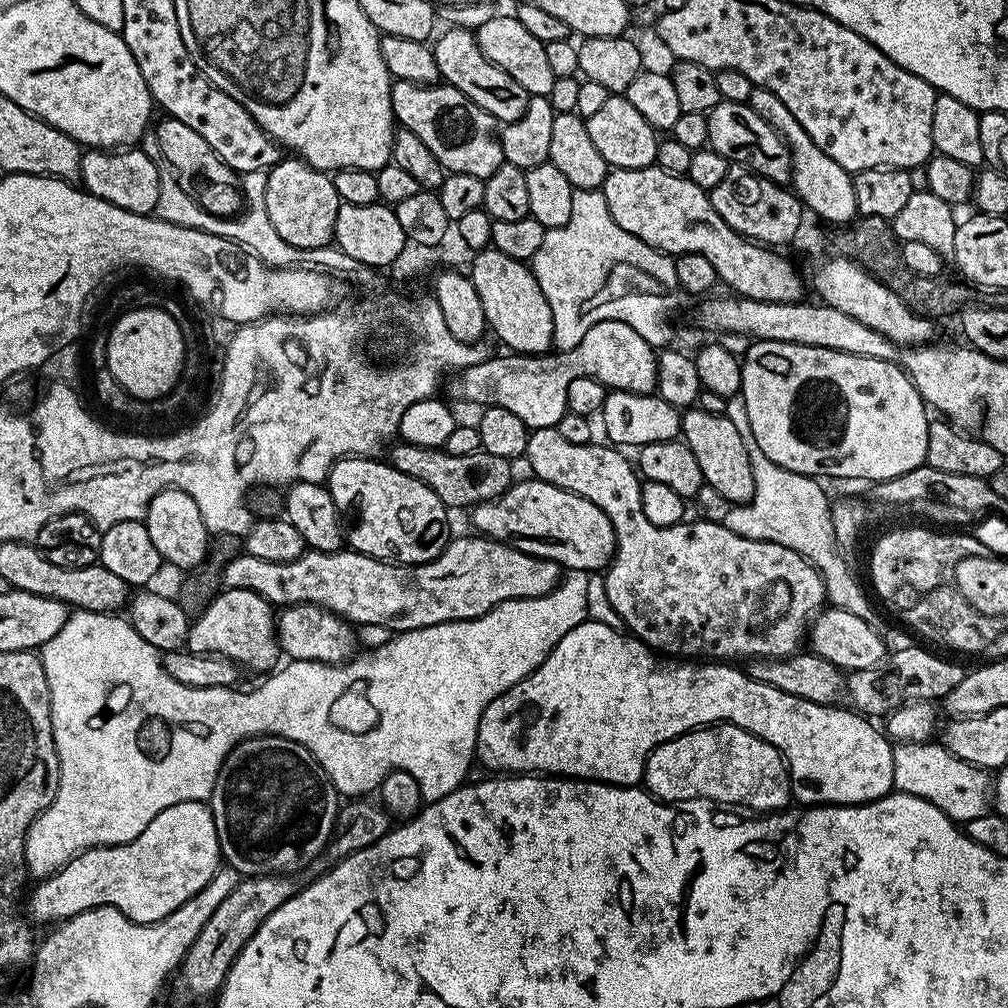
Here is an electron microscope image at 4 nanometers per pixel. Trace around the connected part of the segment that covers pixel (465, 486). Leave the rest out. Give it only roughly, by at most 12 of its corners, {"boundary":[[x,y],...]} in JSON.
{"boundary":[[393,443],[392,467],[468,510],[514,483],[513,461],[481,450]]}

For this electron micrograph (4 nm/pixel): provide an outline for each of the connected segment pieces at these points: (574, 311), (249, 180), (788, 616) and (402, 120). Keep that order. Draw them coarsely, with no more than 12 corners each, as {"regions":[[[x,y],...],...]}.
{"regions":[[[603,191],[530,261],[555,347],[617,320],[672,336],[675,259],[626,234]],[[157,159],[155,215],[225,236],[274,268],[300,266],[266,214],[267,172],[243,173],[246,207],[215,216]],[[529,431],[531,475],[598,506],[604,596],[668,658],[793,655],[820,572],[723,523],[654,526],[620,453]],[[397,80],[397,125],[449,173],[504,164],[498,122],[452,84]]]}

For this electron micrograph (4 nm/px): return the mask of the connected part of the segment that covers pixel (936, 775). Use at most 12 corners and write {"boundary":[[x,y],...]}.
{"boundary":[[940,742],[893,743],[893,789],[963,824],[990,776]]}

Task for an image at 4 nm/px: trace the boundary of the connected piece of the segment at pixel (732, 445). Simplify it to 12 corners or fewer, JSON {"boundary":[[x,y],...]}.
{"boundary":[[683,413],[684,443],[705,485],[732,506],[754,494],[754,470],[727,414]]}

